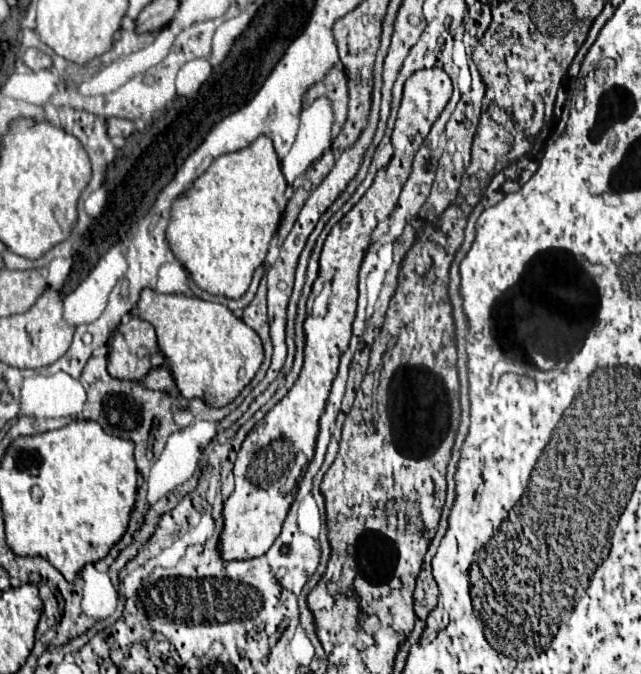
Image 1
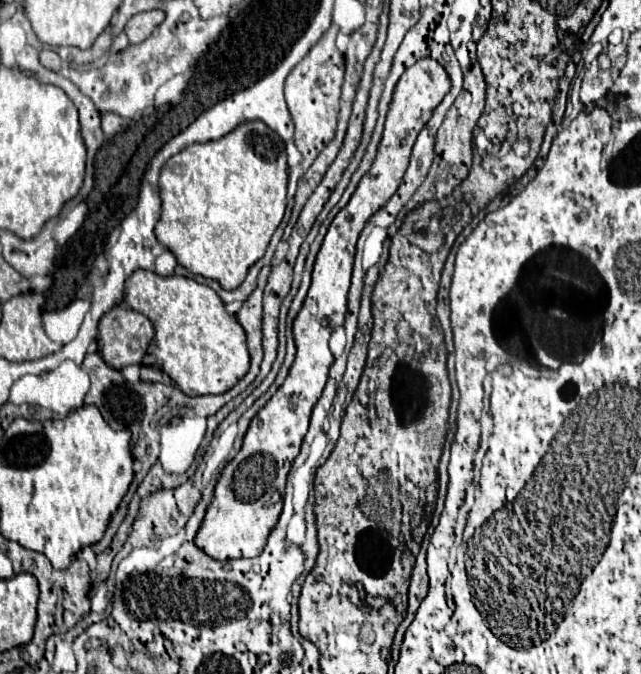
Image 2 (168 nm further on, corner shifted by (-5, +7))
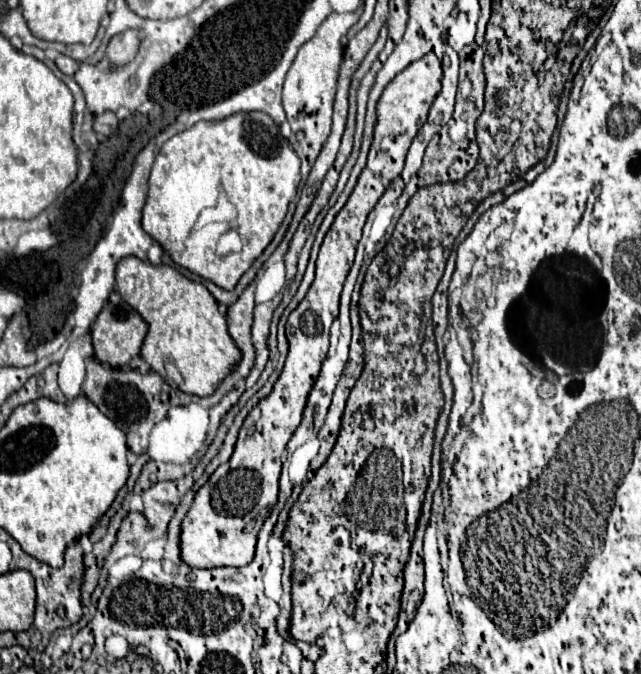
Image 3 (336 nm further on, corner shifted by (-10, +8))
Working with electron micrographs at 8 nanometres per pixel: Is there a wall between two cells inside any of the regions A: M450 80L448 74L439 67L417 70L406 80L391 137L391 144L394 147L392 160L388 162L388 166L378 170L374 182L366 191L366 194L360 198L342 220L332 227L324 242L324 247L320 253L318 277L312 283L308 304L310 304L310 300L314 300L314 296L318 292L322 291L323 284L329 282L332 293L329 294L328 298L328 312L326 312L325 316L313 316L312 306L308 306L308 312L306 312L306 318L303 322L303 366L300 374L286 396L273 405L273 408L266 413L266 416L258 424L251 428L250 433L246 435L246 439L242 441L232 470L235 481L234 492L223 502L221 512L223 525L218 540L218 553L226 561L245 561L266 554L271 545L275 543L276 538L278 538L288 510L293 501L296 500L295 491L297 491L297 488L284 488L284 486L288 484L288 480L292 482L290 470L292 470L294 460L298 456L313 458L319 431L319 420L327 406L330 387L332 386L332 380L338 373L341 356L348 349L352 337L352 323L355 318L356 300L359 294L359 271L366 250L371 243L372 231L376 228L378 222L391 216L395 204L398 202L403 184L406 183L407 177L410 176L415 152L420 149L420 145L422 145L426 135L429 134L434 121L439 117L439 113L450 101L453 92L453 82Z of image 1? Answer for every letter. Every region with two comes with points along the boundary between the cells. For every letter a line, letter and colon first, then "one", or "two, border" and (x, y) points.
A: one

